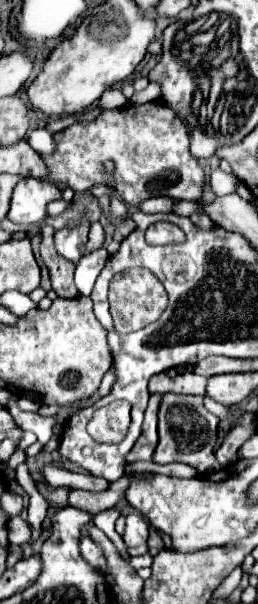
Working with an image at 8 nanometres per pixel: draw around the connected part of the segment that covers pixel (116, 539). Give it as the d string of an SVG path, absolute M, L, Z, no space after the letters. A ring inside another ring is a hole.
M116 506L116 508L108 508L108 510L102 510L102 512L98 512L96 516L94 516L94 524L116 544L116 548L118 550L122 550L122 548L126 548L126 544L124 544L124 540L116 534L116 530L114 530L114 522L118 520L122 516L122 510Z

